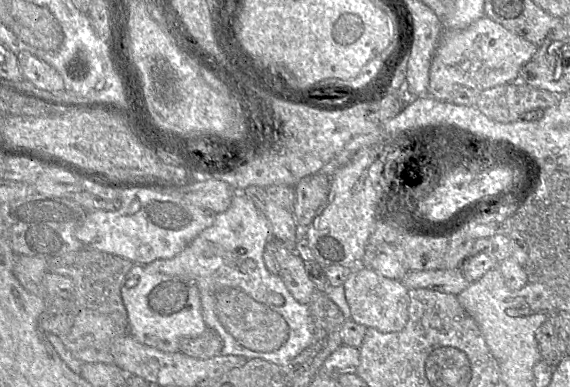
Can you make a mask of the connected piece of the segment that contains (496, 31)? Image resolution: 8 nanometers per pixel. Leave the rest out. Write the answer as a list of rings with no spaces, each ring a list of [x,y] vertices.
[[[484,16],[461,30],[445,30],[432,59],[428,95],[450,102],[455,86],[483,91],[518,81],[520,68],[537,52],[538,46]]]

